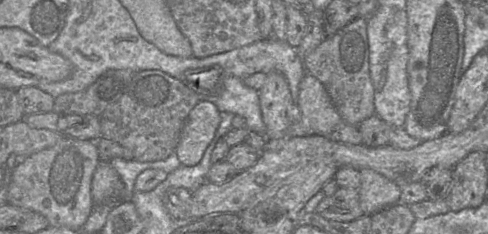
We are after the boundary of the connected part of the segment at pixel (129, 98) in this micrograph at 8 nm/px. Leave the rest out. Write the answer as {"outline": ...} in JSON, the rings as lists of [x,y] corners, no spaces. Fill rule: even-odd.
{"outline":[[[162,71],[138,72],[126,92],[100,116],[102,136],[130,149],[134,160],[153,162],[167,159],[175,153],[190,111],[202,100],[201,95],[185,82]]]}

